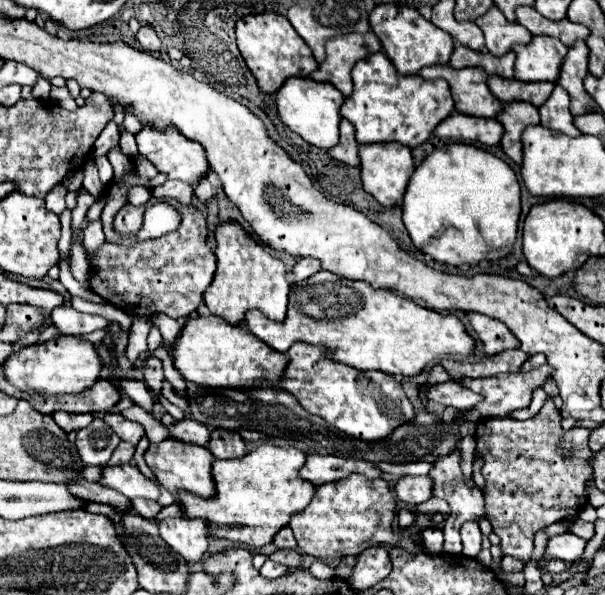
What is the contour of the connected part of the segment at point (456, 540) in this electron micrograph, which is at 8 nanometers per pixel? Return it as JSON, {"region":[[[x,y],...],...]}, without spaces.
{"region":[[[458,450],[452,456],[442,456],[440,460],[434,462],[434,470],[430,472],[430,478],[434,480],[434,496],[442,498],[450,504],[452,508],[452,516],[446,518],[442,532],[444,532],[444,552],[450,554],[460,554],[460,526],[468,520],[472,522],[480,522],[486,518],[486,510],[484,510],[484,496],[482,490],[474,484],[474,480],[466,478],[460,470],[460,456]]]}

